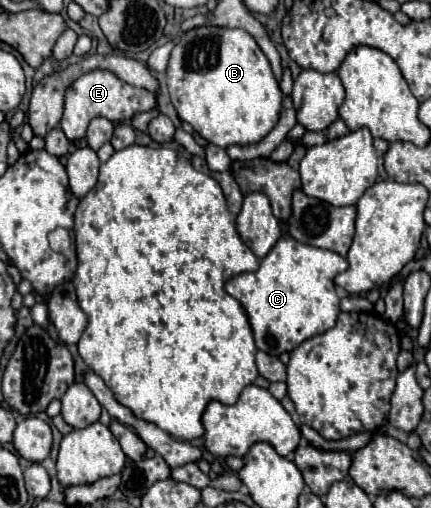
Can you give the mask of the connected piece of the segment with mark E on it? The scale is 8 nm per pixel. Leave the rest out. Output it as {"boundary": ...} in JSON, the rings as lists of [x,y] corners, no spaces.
{"boundary":[[[93,70],[93,72],[87,72],[87,74],[79,76],[67,88],[65,112],[63,112],[61,118],[61,129],[71,142],[73,140],[83,140],[85,132],[87,132],[87,126],[95,116],[105,116],[107,120],[111,120],[115,124],[121,124],[121,122],[129,122],[135,114],[151,110],[155,104],[157,104],[157,96],[153,92],[129,86],[127,82],[119,80],[109,70]]]}

